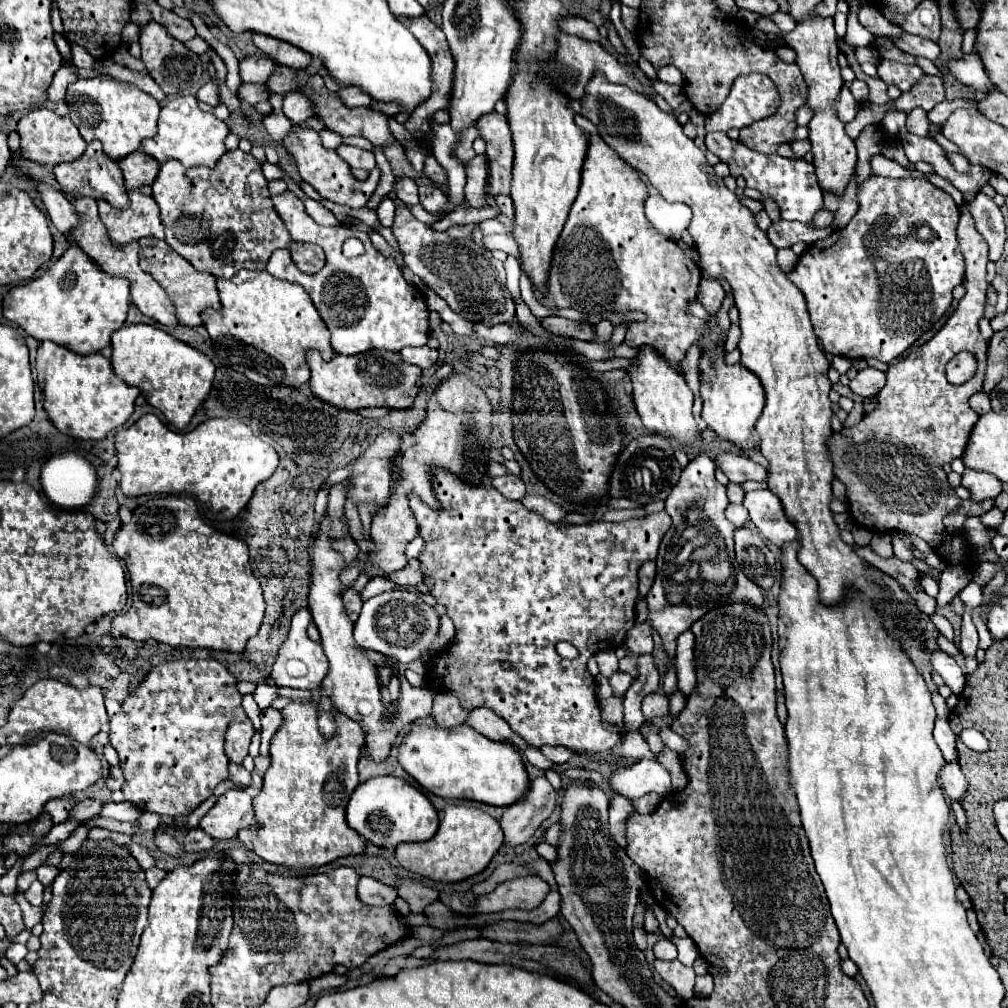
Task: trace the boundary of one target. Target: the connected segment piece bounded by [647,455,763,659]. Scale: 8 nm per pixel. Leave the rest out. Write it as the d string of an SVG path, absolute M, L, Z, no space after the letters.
M697 455L689 465L683 469L679 483L671 491L671 495L665 501L665 509L673 519L673 527L667 531L667 535L661 541L659 555L657 555L657 577L655 583L647 595L649 605L649 621L653 629L659 631L667 655L675 657L675 641L677 637L687 631L693 621L697 621L707 611L719 607L719 605L731 605L731 603L745 603L753 605L755 609L763 607L763 593L761 589L751 583L745 573L739 569L735 551L733 551L733 533L735 525L725 519L725 507L729 505L725 487L715 479L715 463L707 455Z

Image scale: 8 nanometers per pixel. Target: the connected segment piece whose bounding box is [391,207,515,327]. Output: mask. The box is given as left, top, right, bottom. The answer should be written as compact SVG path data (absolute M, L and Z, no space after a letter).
M397 207L391 229L401 245L405 265L419 275L429 289L443 297L455 313L487 327L509 325L513 321L515 303L505 287L505 267L491 251L479 247L473 239L451 239L445 233L429 229L417 221L407 207Z

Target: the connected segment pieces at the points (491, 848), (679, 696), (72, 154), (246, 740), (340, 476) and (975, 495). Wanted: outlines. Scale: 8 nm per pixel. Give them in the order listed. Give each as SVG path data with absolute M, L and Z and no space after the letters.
M447 805L441 815L439 831L433 839L423 843L403 843L397 847L395 855L399 863L413 873L429 877L433 881L455 883L483 871L501 845L503 831L499 829L499 821L489 813L473 805Z
M677 689L675 693L671 693L669 695L669 707L671 707L671 715L679 715L681 713L681 709L683 709L683 705L685 705L685 695Z
M41 107L41 109L33 109L29 111L17 125L17 133L21 135L21 155L25 159L31 159L39 165L47 165L47 167L55 167L59 163L67 163L67 161L75 161L77 157L83 155L87 143L83 141L83 137L77 131L77 125L65 115L59 117L55 115L55 111Z
M249 719L247 721L233 721L227 729L227 735L225 735L227 757L235 763L241 763L243 757L247 755L251 737L253 737L253 723Z
M350 462L344 468L333 471L324 481L321 487L329 487L329 489L331 489L335 483L340 483L341 481L346 480L352 472L353 465L354 462Z
M965 467L963 473L963 487L971 491L973 501L983 501L983 499L995 499L1001 493L1001 483L991 475L983 471L973 471Z

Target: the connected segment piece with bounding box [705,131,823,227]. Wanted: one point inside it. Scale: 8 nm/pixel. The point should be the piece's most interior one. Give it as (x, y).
(792, 183)

